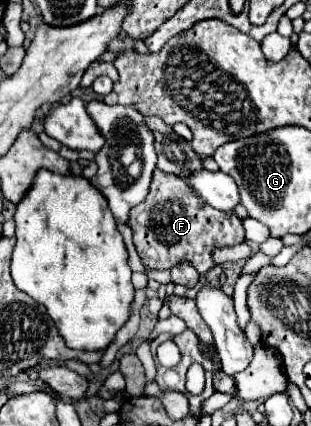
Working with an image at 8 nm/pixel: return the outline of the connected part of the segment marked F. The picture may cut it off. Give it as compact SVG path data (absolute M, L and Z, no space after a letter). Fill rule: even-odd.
M155 170L145 202L129 212L127 224L133 230L135 250L145 268L169 270L181 262L189 262L203 276L215 266L213 250L217 246L241 244L245 240L245 230L233 212L209 208L183 184L183 178Z

